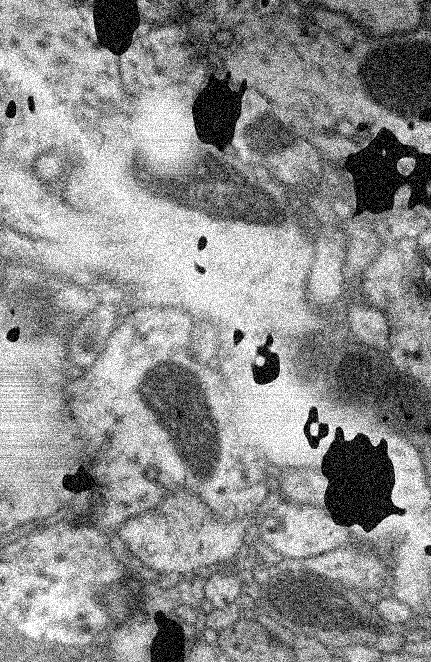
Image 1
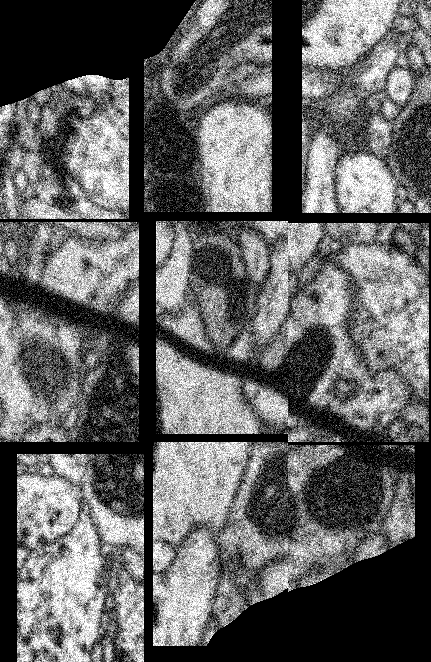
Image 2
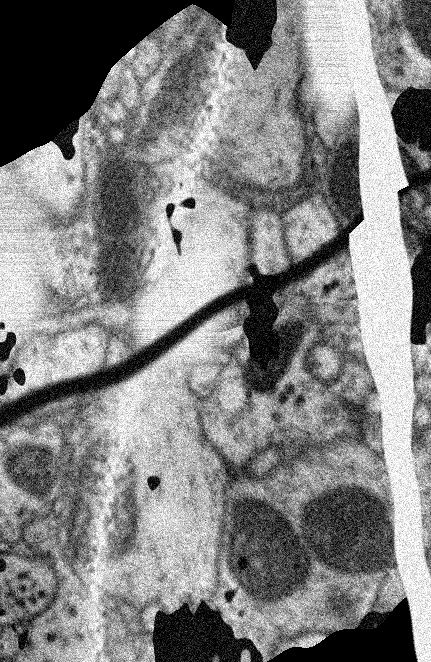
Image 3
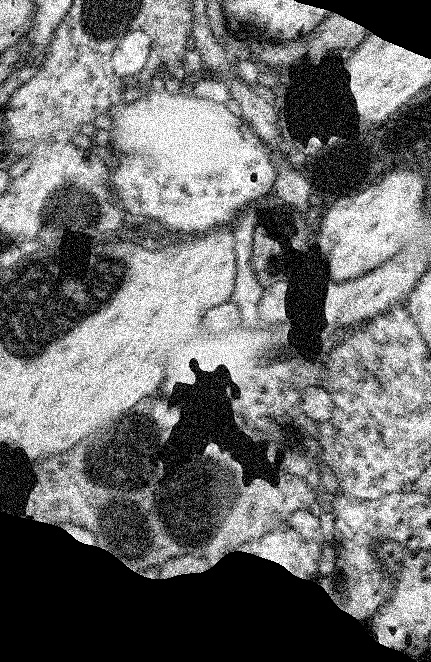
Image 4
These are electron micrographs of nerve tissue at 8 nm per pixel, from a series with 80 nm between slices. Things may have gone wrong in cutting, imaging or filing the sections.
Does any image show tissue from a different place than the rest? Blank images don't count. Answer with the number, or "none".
none

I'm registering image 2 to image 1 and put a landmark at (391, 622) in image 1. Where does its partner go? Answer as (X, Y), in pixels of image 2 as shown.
(407, 75)

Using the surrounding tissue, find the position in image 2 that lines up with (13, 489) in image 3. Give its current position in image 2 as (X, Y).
(30, 403)

